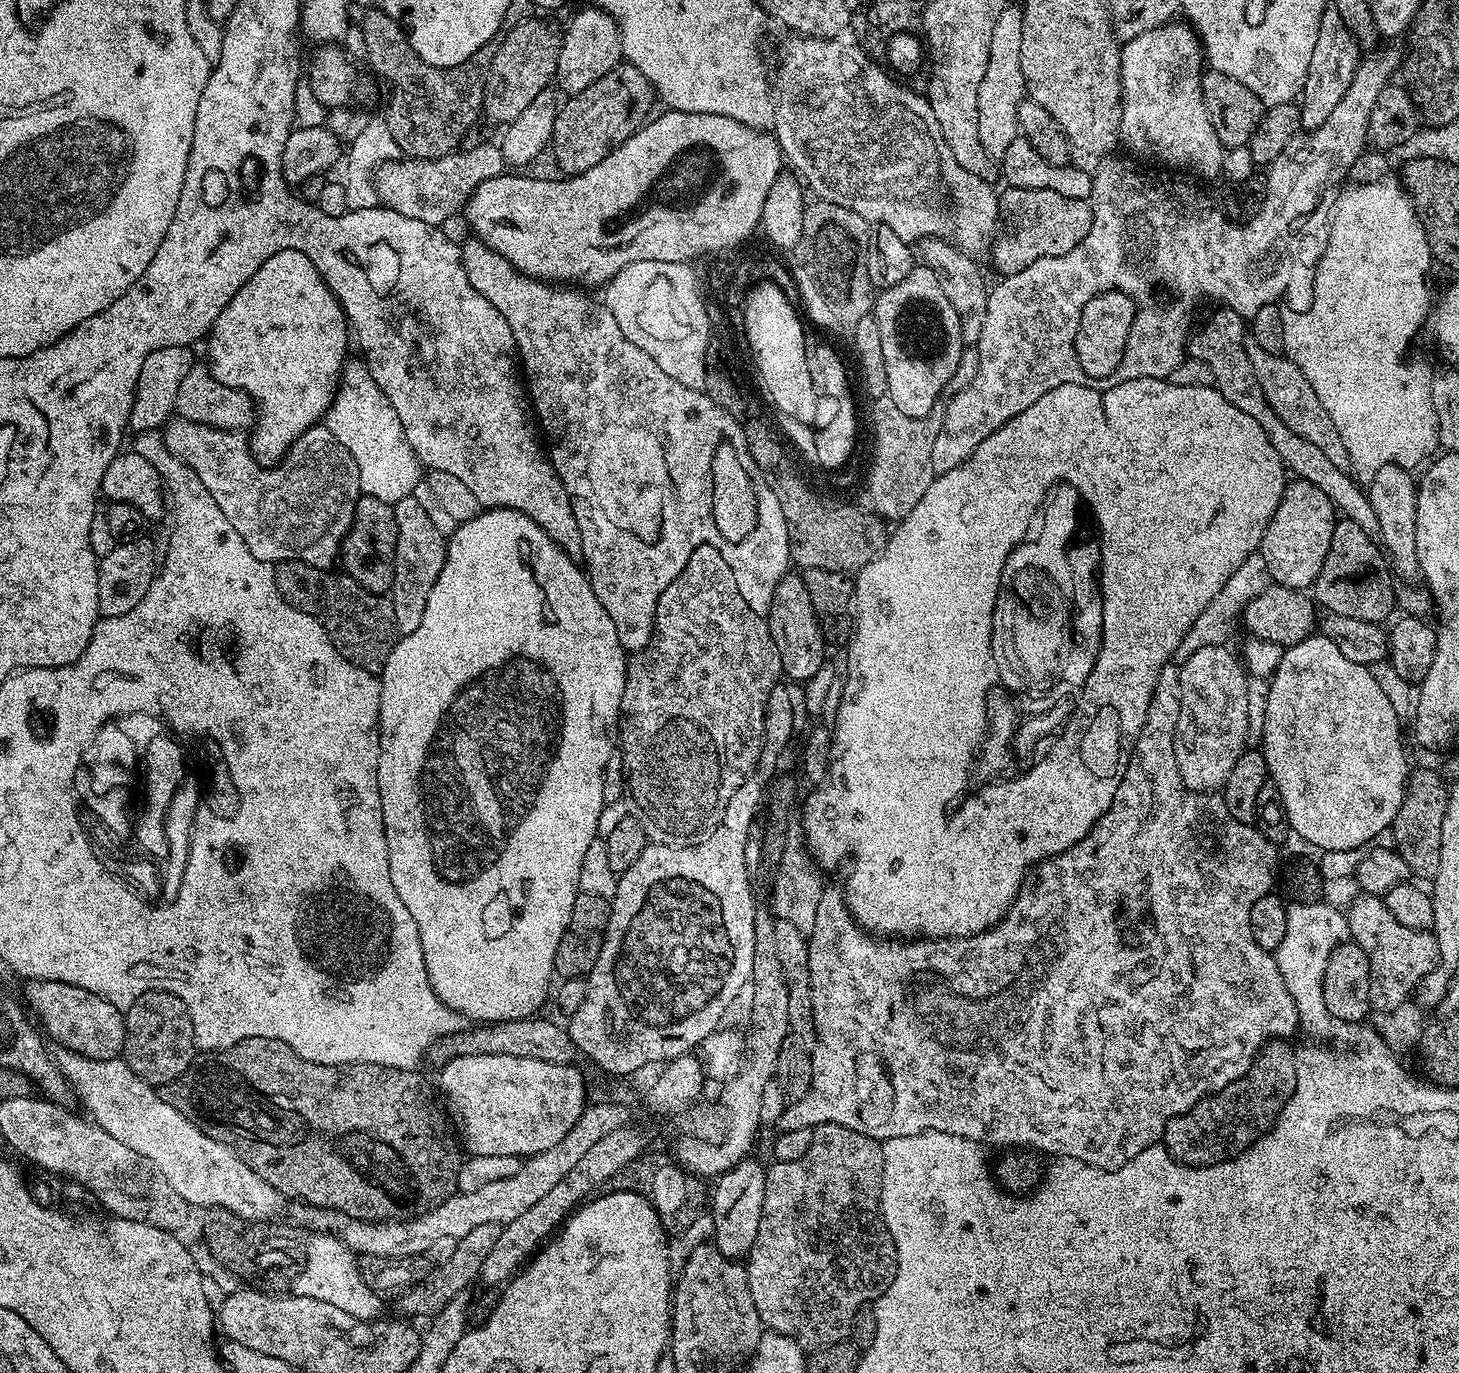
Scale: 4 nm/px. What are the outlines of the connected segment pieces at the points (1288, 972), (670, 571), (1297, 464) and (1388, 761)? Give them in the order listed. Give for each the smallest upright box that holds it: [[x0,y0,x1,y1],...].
[[1274,903,1349,1036],[460,238,752,654],[1191,306,1378,534],[1262,634,1410,853]]

